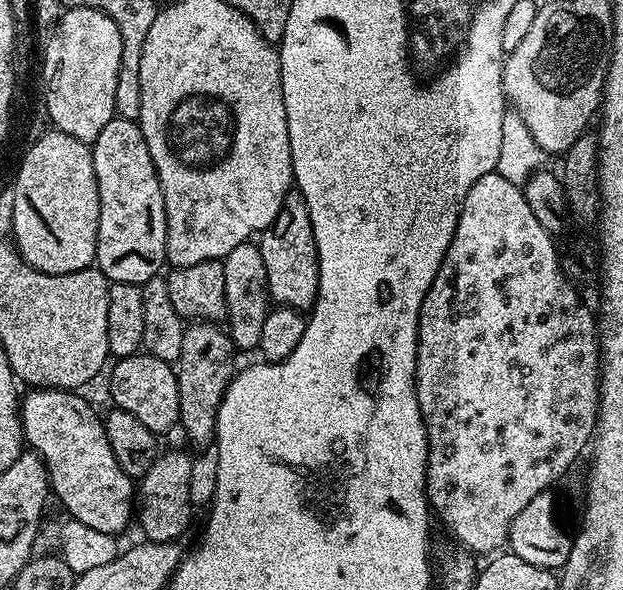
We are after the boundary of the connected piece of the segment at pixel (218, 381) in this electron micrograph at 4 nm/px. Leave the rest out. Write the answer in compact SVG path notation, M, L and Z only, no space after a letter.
M192 321L182 333L182 353L174 364L178 381L178 401L180 402L179 426L184 427L188 439L204 447L216 437L216 418L222 397L238 364L232 356L234 344L223 326L212 321Z

